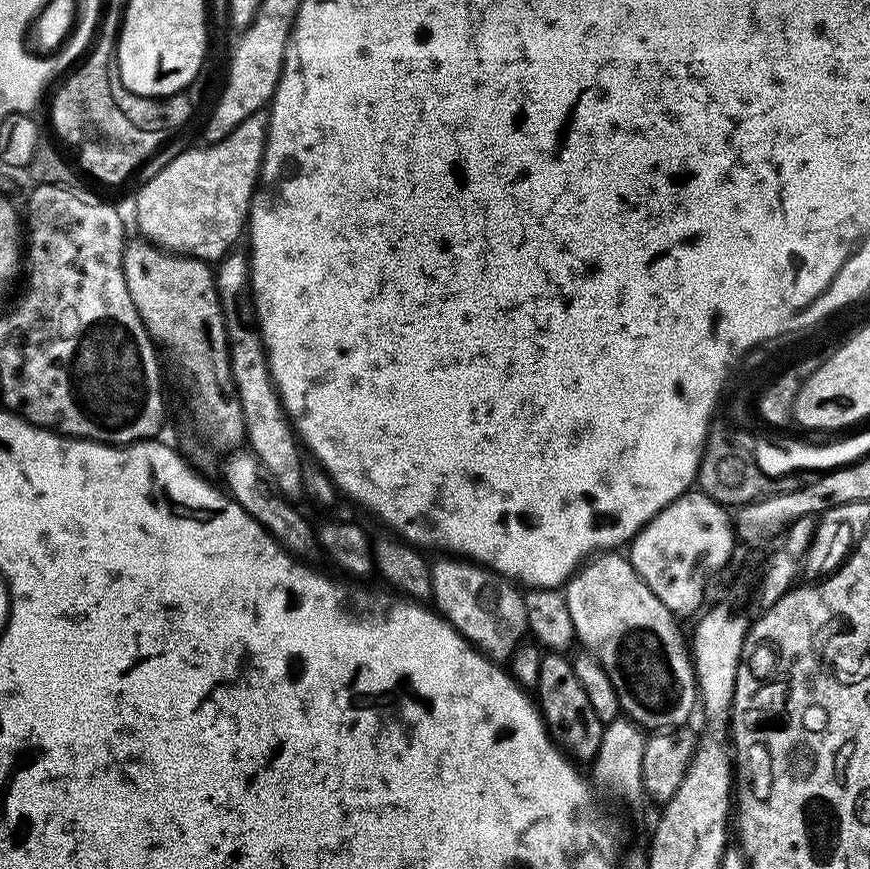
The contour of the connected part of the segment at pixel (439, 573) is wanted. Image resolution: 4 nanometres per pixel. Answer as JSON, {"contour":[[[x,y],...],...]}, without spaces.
{"contour":[[[455,554],[433,559],[431,603],[470,643],[497,662],[507,661],[525,643],[530,629],[524,592],[502,572]]]}

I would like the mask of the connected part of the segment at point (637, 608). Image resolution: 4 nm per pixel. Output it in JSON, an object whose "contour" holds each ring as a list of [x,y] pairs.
{"contour":[[[609,550],[591,557],[568,581],[563,592],[576,631],[575,639],[584,643],[583,647],[600,660],[613,682],[623,715],[644,730],[667,730],[687,725],[692,711],[698,708],[698,689],[685,633],[684,636],[680,633],[677,617],[658,598],[658,594],[646,586],[627,555]]]}

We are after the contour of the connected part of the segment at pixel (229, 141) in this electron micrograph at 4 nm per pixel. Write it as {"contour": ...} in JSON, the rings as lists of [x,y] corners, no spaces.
{"contour":[[[257,110],[250,114],[241,122],[233,132],[226,138],[215,142],[205,143],[205,148],[188,148],[185,152],[180,152],[165,168],[160,168],[144,185],[140,188],[140,193],[136,196],[136,224],[140,227],[139,235],[159,248],[165,248],[167,252],[178,252],[181,256],[192,256],[195,260],[206,260],[209,262],[219,262],[229,255],[237,247],[236,239],[243,237],[246,232],[248,222],[248,212],[252,208],[252,196],[256,192],[256,185],[260,182],[260,171],[264,161],[264,151],[268,141],[268,113],[264,110]]]}

